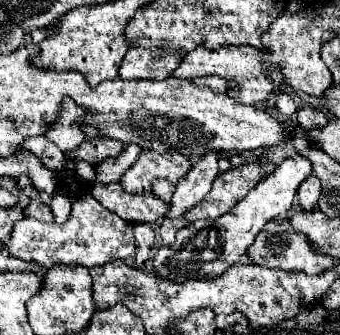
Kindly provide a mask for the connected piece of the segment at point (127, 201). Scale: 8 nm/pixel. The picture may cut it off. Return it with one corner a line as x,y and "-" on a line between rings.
94,182
90,186
90,194
98,198
100,204
104,204
108,210
118,214
120,218
138,224
138,222
156,222
158,218
164,218
168,214
168,204
154,196
152,190
144,194
128,194
120,182
102,184

